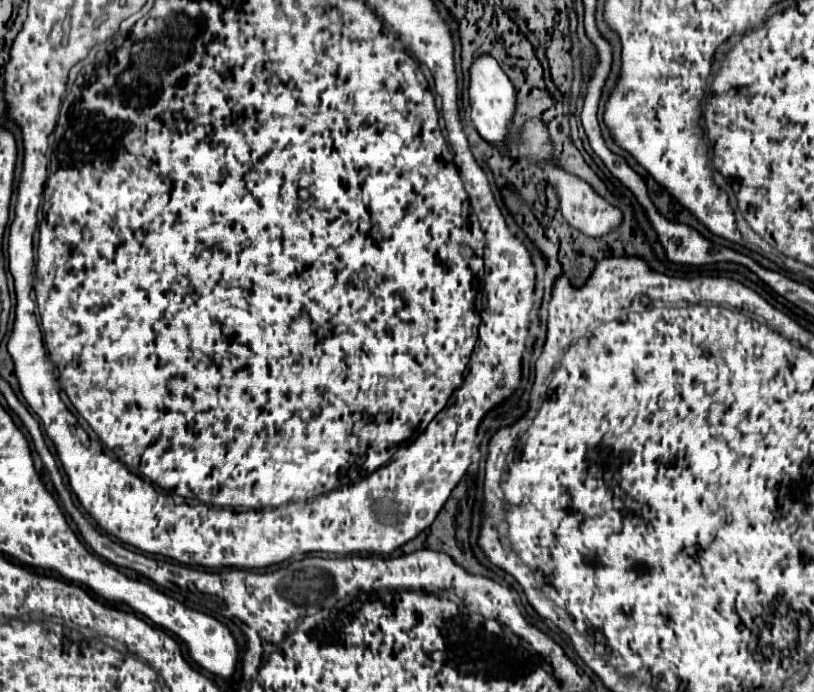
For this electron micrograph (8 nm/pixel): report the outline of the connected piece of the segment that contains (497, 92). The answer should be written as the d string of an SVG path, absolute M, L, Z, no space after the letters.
M479 54L469 68L469 100L471 100L471 120L477 132L481 134L481 138L499 146L503 152L503 140L507 138L507 124L515 110L515 88L491 54Z

